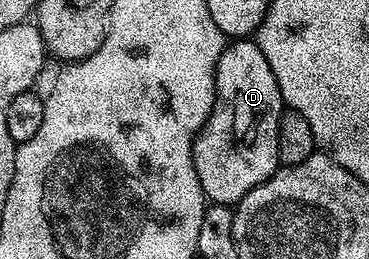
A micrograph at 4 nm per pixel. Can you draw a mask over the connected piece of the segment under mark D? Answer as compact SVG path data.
M237 39L226 44L217 64L217 98L213 104L207 123L197 135L193 145L193 158L199 183L203 187L206 198L214 205L236 206L250 191L259 187L276 173L279 168L279 119L283 112L283 102L279 83L275 83L275 75L263 51L259 51L256 40Z

